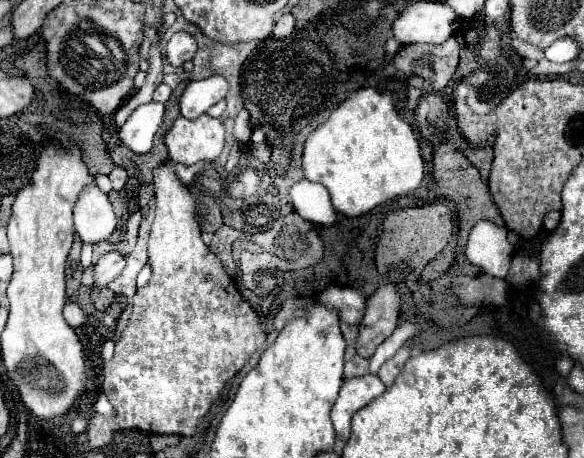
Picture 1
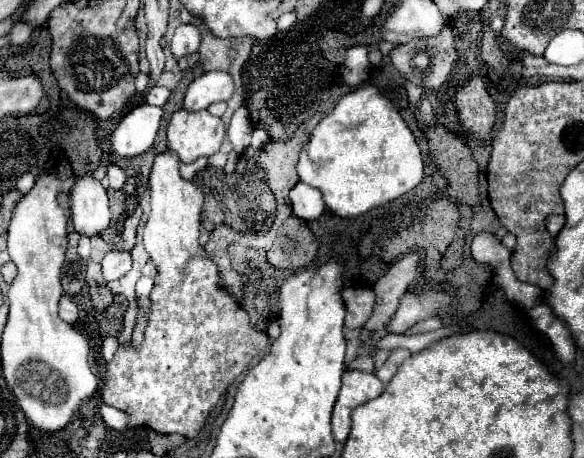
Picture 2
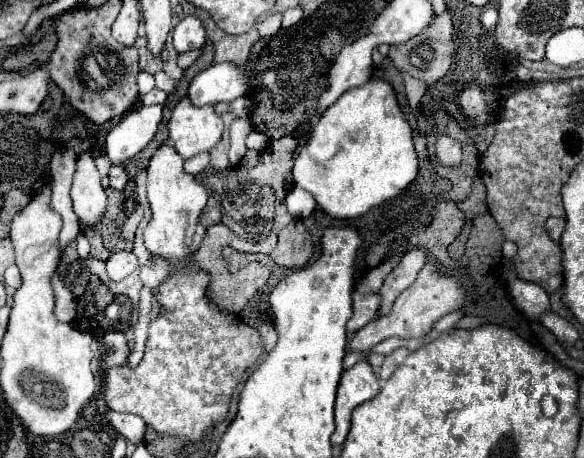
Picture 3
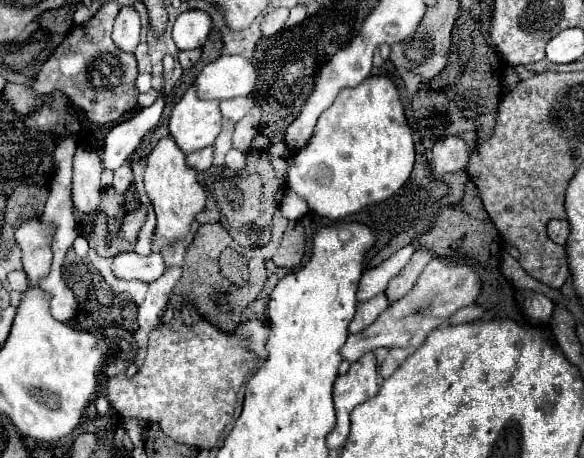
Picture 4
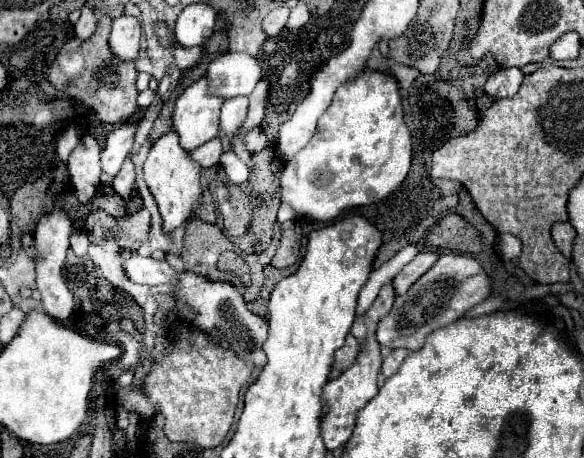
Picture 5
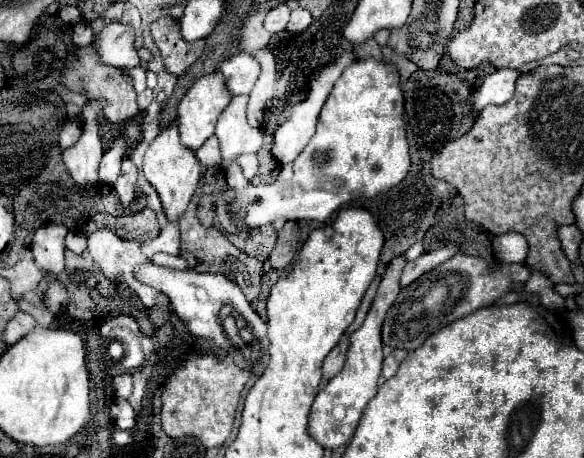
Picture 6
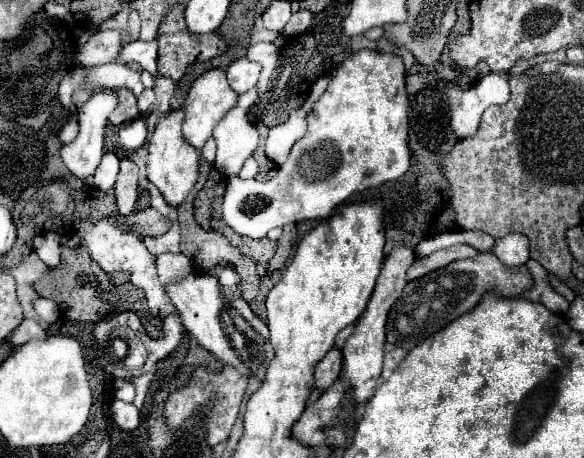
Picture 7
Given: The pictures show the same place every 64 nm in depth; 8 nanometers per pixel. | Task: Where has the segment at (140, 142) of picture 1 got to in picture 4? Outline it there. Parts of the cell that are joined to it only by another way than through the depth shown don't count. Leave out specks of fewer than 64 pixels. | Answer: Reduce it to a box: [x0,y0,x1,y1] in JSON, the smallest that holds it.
[102,95,164,170]

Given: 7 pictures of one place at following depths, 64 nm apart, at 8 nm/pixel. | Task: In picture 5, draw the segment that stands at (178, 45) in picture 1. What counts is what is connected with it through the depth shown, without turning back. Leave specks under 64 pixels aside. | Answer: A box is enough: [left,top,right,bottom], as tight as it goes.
[176,2,216,48]

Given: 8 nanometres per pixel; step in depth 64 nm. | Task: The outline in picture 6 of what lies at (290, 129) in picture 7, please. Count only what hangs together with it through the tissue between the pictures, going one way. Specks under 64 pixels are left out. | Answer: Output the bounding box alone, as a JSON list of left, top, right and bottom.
[270,52,354,164]

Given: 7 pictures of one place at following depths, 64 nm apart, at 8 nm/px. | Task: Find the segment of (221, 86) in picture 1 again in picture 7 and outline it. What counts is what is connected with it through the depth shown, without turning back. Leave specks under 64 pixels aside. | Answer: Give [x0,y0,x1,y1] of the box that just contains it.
[226,58,262,94]

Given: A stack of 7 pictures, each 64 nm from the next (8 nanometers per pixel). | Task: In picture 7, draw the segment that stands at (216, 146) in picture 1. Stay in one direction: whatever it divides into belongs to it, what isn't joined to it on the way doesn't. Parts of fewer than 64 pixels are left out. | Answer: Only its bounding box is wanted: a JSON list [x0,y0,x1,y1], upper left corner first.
[182,68,238,150]

